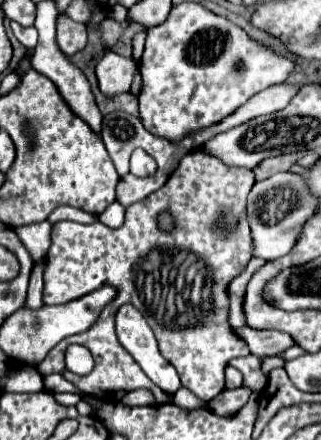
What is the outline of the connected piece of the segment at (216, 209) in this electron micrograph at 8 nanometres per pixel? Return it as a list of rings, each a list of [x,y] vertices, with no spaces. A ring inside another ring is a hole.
[[[195,150],[181,160],[177,170],[157,192],[129,206],[129,210],[125,212],[125,224],[121,228],[109,228],[101,222],[87,224],[87,226],[77,224],[77,222],[57,222],[53,228],[53,244],[47,254],[47,266],[45,266],[45,276],[43,276],[45,278],[45,290],[43,290],[45,304],[67,304],[71,300],[81,298],[87,292],[101,288],[103,284],[117,286],[119,294],[101,312],[101,318],[99,322],[95,322],[95,326],[91,326],[83,334],[61,340],[39,364],[39,372],[41,374],[55,374],[55,372],[63,374],[67,380],[79,384],[81,390],[93,396],[101,396],[103,400],[113,400],[115,396],[119,398],[121,394],[127,394],[131,390],[147,388],[155,394],[158,404],[172,402],[173,396],[153,386],[153,382],[147,380],[145,372],[139,370],[137,362],[117,340],[115,326],[113,326],[115,312],[123,304],[133,304],[149,320],[149,326],[153,328],[155,338],[159,342],[159,350],[161,354],[165,354],[163,358],[169,358],[169,362],[175,364],[181,384],[189,388],[203,402],[209,402],[211,398],[215,398],[215,394],[219,394],[225,388],[225,368],[229,360],[251,354],[247,344],[233,332],[229,324],[227,288],[231,280],[239,276],[251,260],[253,240],[251,240],[251,230],[247,224],[245,206],[247,206],[247,194],[251,192],[253,184],[255,184],[255,174],[251,170],[223,164],[223,160],[219,160],[217,156],[211,156],[203,150]],[[163,210],[169,210],[177,222],[173,232],[161,232],[155,224],[157,214]],[[69,344],[83,344],[91,350],[95,368],[89,374],[77,376],[65,368],[65,351]]]

